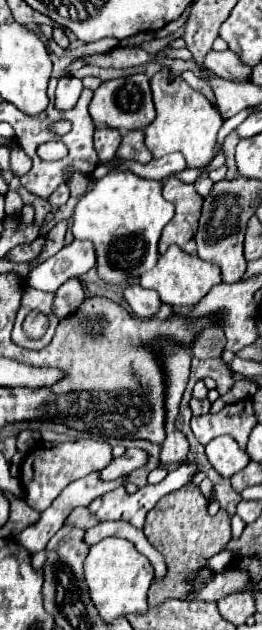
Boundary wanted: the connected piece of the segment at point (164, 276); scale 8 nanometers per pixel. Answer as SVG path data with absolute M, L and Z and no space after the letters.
M172 245L164 255L160 255L158 263L150 271L146 271L146 275L142 275L140 279L140 285L144 289L158 291L162 303L172 307L196 305L212 289L212 285L218 283L222 283L222 279L220 279L220 269L214 263L200 259L198 255L188 255L178 245Z

